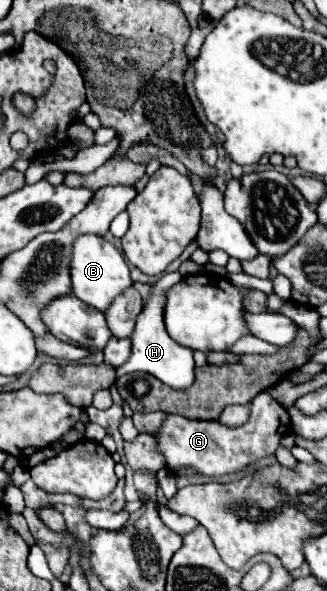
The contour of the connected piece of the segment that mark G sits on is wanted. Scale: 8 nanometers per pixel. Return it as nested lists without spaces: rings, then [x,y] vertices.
[[[257,393],[249,403],[249,421],[241,427],[227,427],[219,421],[191,421],[181,415],[167,415],[159,431],[153,435],[157,451],[165,457],[171,471],[193,469],[199,475],[225,475],[245,469],[249,463],[273,455],[283,435],[283,405],[269,393]]]

